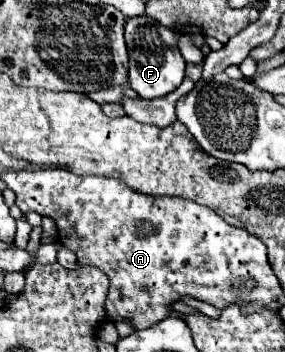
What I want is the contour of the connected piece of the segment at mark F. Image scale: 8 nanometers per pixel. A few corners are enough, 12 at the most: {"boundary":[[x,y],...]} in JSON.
{"boundary":[[126,22],[128,86],[144,100],[174,92],[186,62],[176,32]]}

